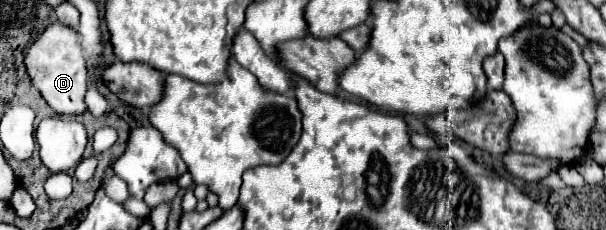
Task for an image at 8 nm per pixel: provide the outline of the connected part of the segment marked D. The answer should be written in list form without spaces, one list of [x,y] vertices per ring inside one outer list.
[[[62,23],[48,25],[38,39],[24,45],[24,65],[32,79],[32,85],[42,93],[44,101],[60,115],[76,115],[86,109],[84,93],[88,89],[86,59],[82,57],[82,47],[78,45],[78,35],[64,27]]]

